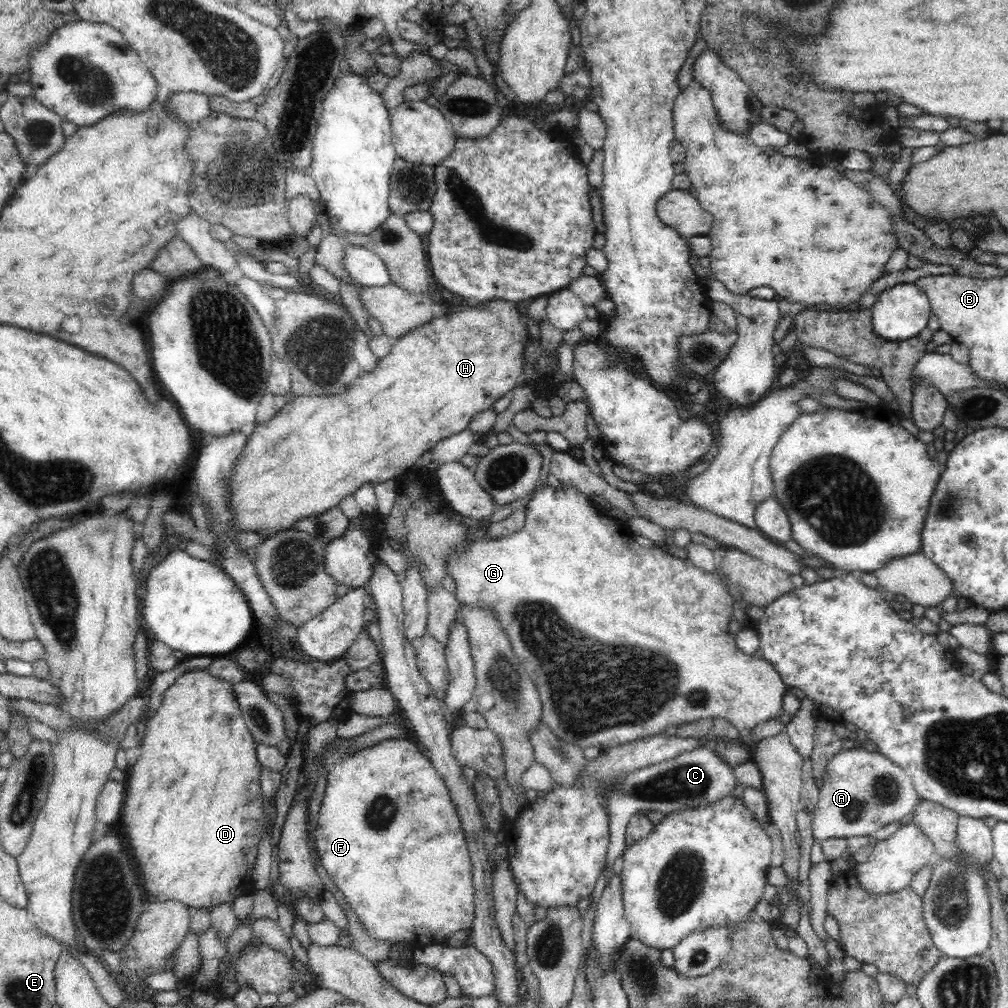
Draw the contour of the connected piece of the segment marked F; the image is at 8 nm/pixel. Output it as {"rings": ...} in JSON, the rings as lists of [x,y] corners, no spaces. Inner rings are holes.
{"rings":[[[336,737],[322,753],[324,759],[322,760],[323,766],[320,768],[320,771],[326,773],[326,784],[324,796],[322,796],[322,804],[316,818],[315,847],[317,848],[319,860],[327,870],[329,877],[334,881],[334,884],[342,891],[348,905],[351,906],[359,922],[364,924],[372,939],[392,944],[418,942],[418,946],[424,944],[424,947],[445,945],[445,939],[448,934],[459,932],[460,930],[470,930],[475,918],[470,852],[468,852],[468,845],[466,845],[462,828],[460,828],[456,806],[450,800],[448,788],[444,786],[442,777],[436,771],[436,767],[432,765],[431,760],[422,755],[420,748],[415,743],[407,739],[383,740],[371,747],[358,749],[357,752],[349,752],[349,746],[352,743],[352,740]]]}

